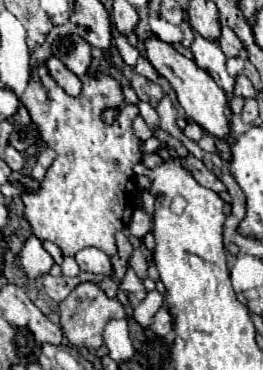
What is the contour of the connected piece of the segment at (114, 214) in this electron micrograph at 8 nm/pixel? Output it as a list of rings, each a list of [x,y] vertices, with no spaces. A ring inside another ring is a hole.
[[[39,63],[37,67],[31,69],[29,85],[21,95],[21,103],[29,109],[31,119],[41,133],[41,139],[57,153],[53,165],[49,167],[45,179],[41,181],[41,189],[39,191],[29,189],[29,193],[21,195],[25,203],[25,219],[31,223],[33,235],[41,241],[49,239],[57,243],[63,249],[63,255],[75,255],[85,247],[97,247],[107,255],[115,255],[117,253],[115,233],[127,227],[127,223],[131,221],[131,213],[135,211],[137,179],[133,173],[133,165],[143,157],[141,141],[135,137],[131,127],[133,119],[139,115],[137,105],[123,103],[121,85],[109,75],[85,79],[81,95],[71,97],[47,73],[45,63]],[[105,107],[121,107],[121,113],[113,125],[105,125],[101,121],[101,111]]]

